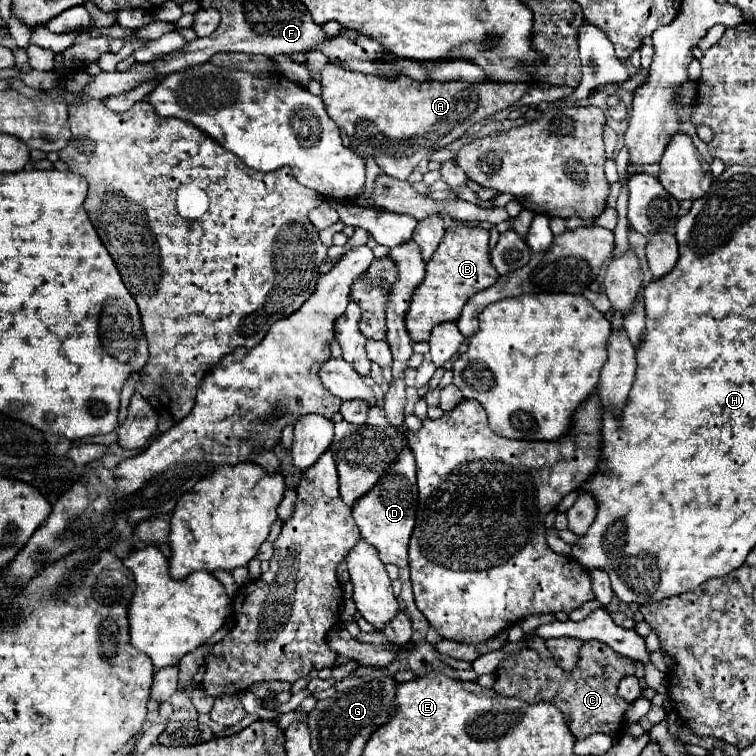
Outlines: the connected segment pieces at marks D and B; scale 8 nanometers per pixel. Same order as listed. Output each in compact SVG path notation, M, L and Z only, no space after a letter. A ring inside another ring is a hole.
M409 446L401 450L399 458L387 468L379 482L353 504L353 518L361 530L361 538L373 544L383 564L395 564L397 568L407 566L409 536L415 526L417 512L417 482L415 482L415 460Z
M453 224L445 230L439 248L427 262L427 272L423 284L415 290L411 298L411 310L407 310L405 328L413 342L427 342L431 328L441 322L455 322L461 316L465 302L479 290L493 286L497 272L489 262L489 232L479 226Z

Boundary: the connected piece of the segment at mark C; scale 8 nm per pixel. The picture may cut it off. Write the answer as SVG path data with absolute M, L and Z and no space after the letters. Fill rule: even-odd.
M535 636L531 642L525 644L525 648L507 656L499 664L499 668L495 670L493 690L501 692L501 696L507 698L521 698L529 704L537 704L537 702L555 704L563 712L565 724L569 726L575 738L585 738L597 732L617 738L623 734L625 710L629 704L613 690L617 690L619 680L627 674L635 674L633 660L619 656L603 642L595 642L595 640L583 644L581 660L577 668L573 668L571 672L557 668L555 660L551 660L551 654L547 652L545 640Z

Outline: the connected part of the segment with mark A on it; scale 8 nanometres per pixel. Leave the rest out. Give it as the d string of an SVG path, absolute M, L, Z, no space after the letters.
M327 64L321 70L321 98L325 108L329 108L329 118L339 126L343 144L363 158L373 158L379 168L393 178L407 180L413 168L421 158L429 156L435 150L447 148L451 142L461 138L469 126L481 122L489 114L495 114L515 100L519 100L529 90L527 84L467 84L467 82L417 82L409 76L399 76L397 80L385 80L373 74L361 74L343 70L341 66Z

